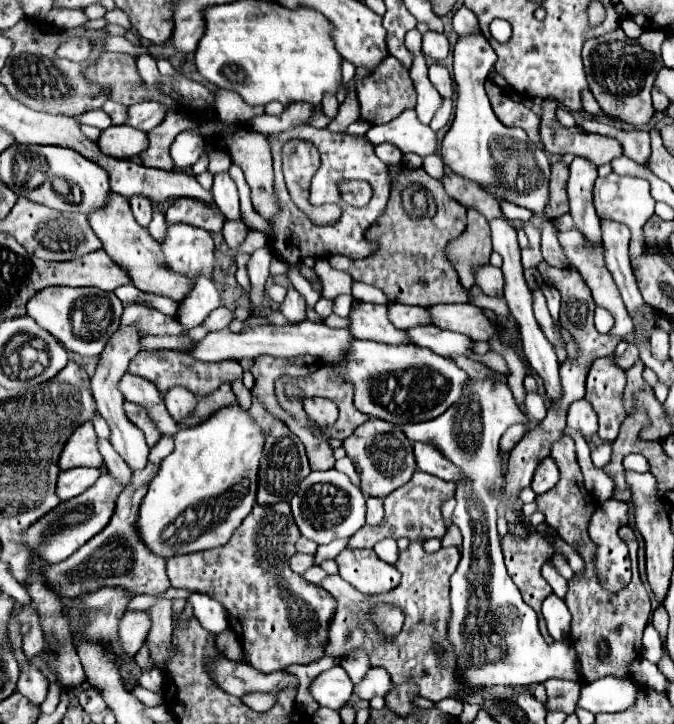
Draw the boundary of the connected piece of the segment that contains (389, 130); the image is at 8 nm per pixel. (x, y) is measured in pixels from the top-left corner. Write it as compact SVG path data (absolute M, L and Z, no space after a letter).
M407 110L387 124L373 126L365 134L365 138L373 146L381 142L391 142L403 154L417 154L417 156L429 156L435 152L437 146L435 132L417 120L415 110Z

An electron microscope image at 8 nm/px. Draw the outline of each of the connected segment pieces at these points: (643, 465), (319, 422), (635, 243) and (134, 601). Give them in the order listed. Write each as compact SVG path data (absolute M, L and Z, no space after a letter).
M632 454L632 457L625 457L623 465L627 471L635 471L638 473L646 473L650 469L649 463L641 454Z
M307 398L303 400L303 408L307 412L307 418L319 428L329 428L331 424L335 424L339 410L335 408L335 404L327 398Z
M609 174L605 178L597 178L595 182L595 192L593 192L593 200L595 200L595 210L599 214L599 218L609 218L615 222L623 222L629 226L631 230L631 258L637 258L643 252L643 224L653 216L653 208L655 208L655 200L649 192L649 182L643 178L633 178L633 176L617 176L617 174Z
M133 596L127 604L125 612L139 612L139 610L147 610L155 600L151 596Z

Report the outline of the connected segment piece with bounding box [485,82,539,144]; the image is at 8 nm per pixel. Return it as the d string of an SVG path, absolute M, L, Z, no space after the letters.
M487 82L487 96L491 100L491 108L497 114L497 118L507 124L507 126L519 126L527 132L531 142L539 142L539 116L525 108L521 102L513 102L511 98L503 96L499 92L499 86L495 86L493 82Z

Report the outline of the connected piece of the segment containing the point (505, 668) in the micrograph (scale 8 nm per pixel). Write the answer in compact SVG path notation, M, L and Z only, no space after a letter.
M487 376L479 380L469 380L465 384L465 390L445 414L439 418L433 418L429 422L419 424L407 424L403 426L403 432L413 442L433 442L439 446L443 456L451 460L455 466L463 468L463 472L469 476L469 480L457 486L455 498L457 506L453 510L453 524L459 526L463 534L463 550L461 550L461 562L457 566L457 572L451 576L451 620L449 620L449 638L457 652L457 664L459 664L459 678L465 686L533 686L537 682L545 682L549 678L565 678L565 680L581 680L579 672L579 660L571 644L565 646L547 646L543 640L539 626L537 626L537 614L533 608L529 608L519 588L513 584L511 576L505 570L503 554L499 546L499 534L495 528L497 522L497 500L491 496L493 490L497 490L503 484L503 472L501 472L501 456L499 456L499 438L511 424L522 423L528 430L534 430L541 422L527 422L519 406L515 404L515 398L507 386L505 380Z

